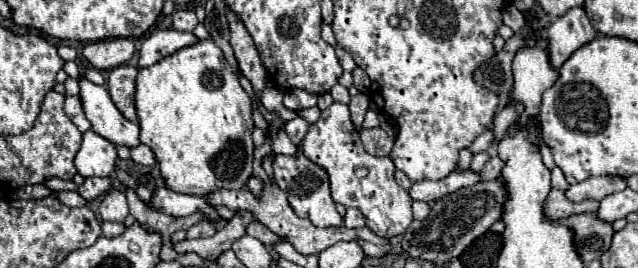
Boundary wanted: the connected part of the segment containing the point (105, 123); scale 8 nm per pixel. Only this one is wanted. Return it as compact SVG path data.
M80 78L80 98L86 118L98 136L110 140L114 146L136 148L140 144L138 124L126 120L120 114L104 86L96 86L86 78Z

